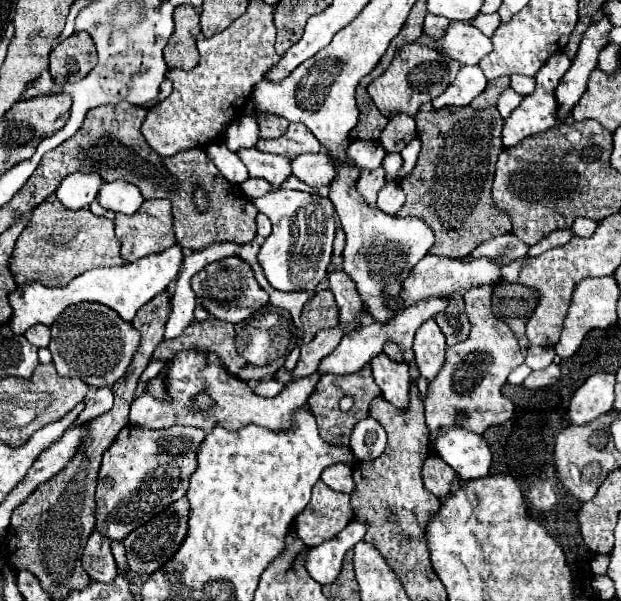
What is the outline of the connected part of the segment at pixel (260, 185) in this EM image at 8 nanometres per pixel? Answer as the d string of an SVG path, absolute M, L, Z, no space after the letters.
M249 177L249 179L245 179L245 181L239 185L239 189L241 189L249 199L253 199L253 197L261 197L261 195L265 195L267 191L271 191L271 185L269 185L265 179Z

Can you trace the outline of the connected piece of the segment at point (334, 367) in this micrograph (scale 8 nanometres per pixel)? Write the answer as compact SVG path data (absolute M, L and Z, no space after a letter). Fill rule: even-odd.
M429 299L429 301L417 303L415 307L409 307L409 309L399 311L397 317L391 319L391 323L369 323L369 325L361 325L361 327L355 329L355 331L349 331L347 335L343 335L339 347L319 363L317 373L319 373L319 375L325 375L325 373L351 375L351 373L355 373L355 371L361 371L361 369L371 361L373 355L377 355L377 353L383 351L383 347L385 347L387 343L399 343L399 345L403 347L404 357L406 357L405 360L411 363L414 361L412 345L413 335L415 335L417 327L419 327L423 321L431 319L433 315L437 315L439 311L443 311L443 309L445 309L445 307L443 307L445 303L447 303L447 299Z

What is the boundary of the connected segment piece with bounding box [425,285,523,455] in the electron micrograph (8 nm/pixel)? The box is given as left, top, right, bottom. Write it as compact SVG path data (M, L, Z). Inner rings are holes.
M491 285L473 287L463 295L465 311L471 323L471 333L463 343L455 343L445 351L445 363L439 375L429 383L425 397L425 419L429 427L431 455L435 455L437 437L455 427L455 419L467 431L477 435L485 433L493 425L501 425L513 417L515 405L501 393L507 375L523 363L523 355L513 331L491 313Z

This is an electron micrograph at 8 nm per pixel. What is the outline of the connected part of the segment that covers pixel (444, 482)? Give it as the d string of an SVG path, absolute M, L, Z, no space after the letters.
M427 457L421 469L421 475L423 475L425 489L439 499L447 497L449 485L457 477L457 473L451 471L451 467L447 467L447 463L443 463L443 459L439 457Z

